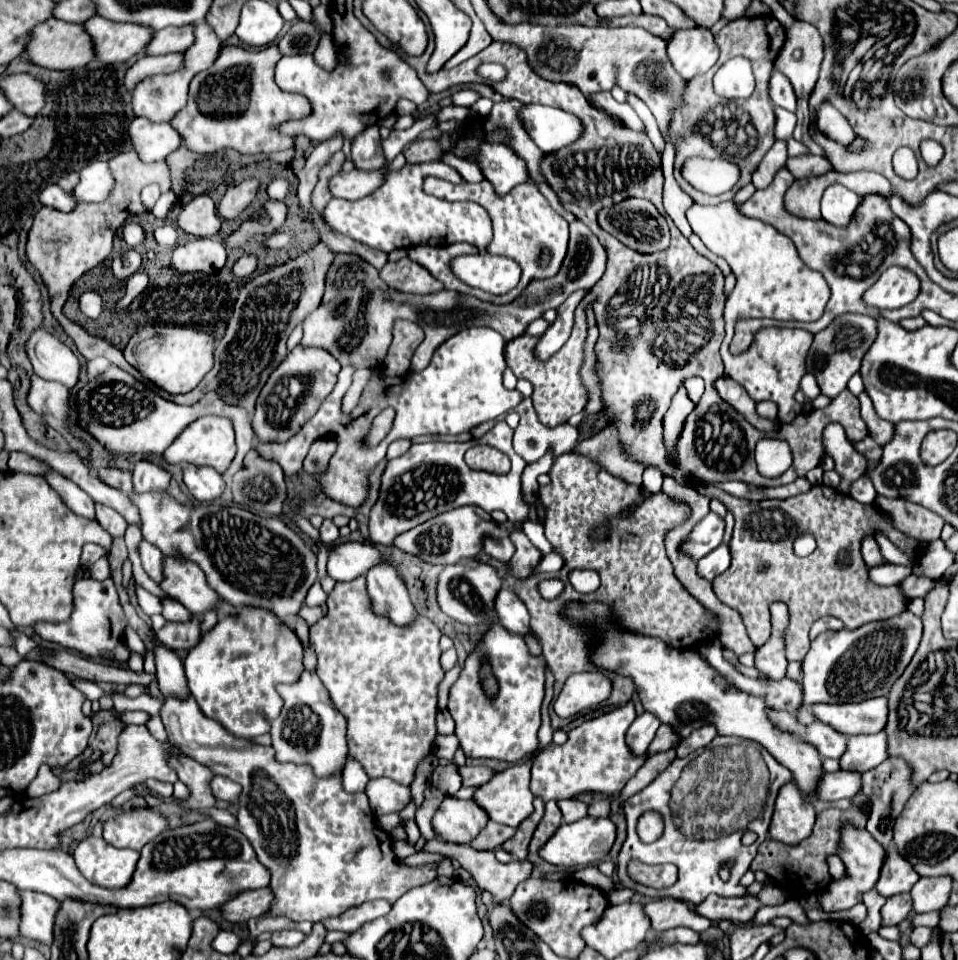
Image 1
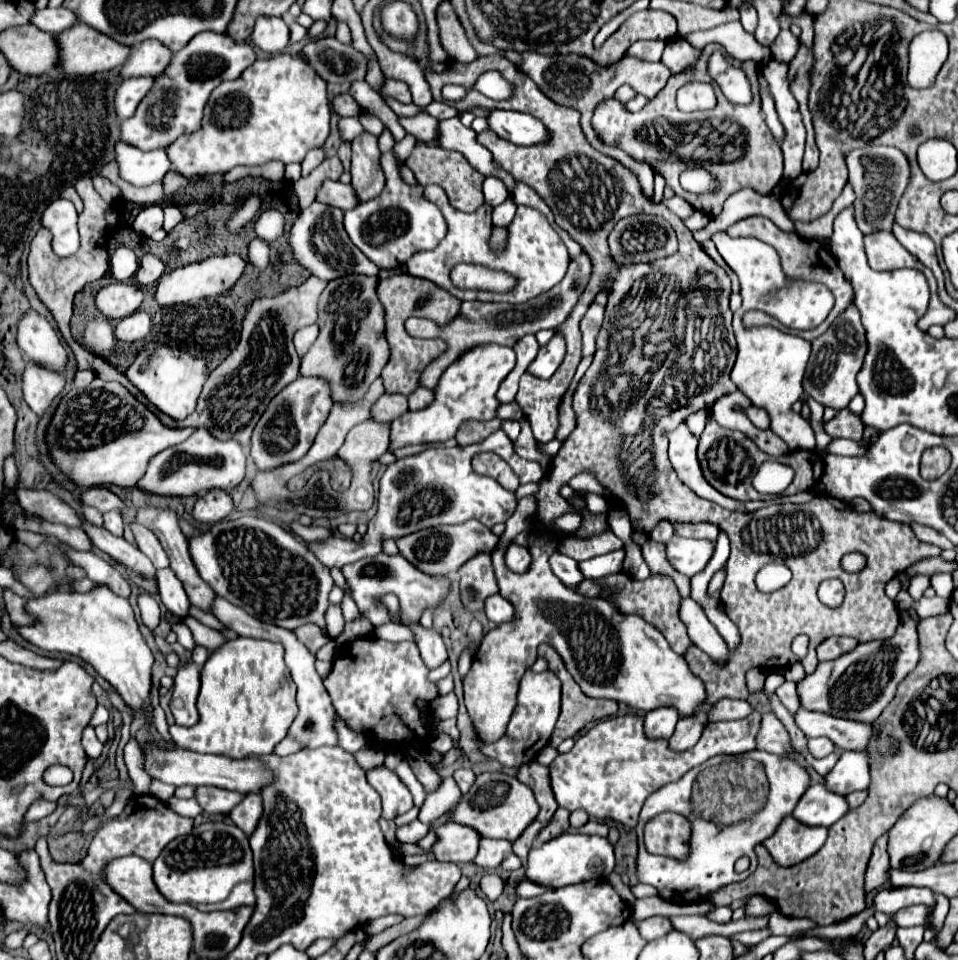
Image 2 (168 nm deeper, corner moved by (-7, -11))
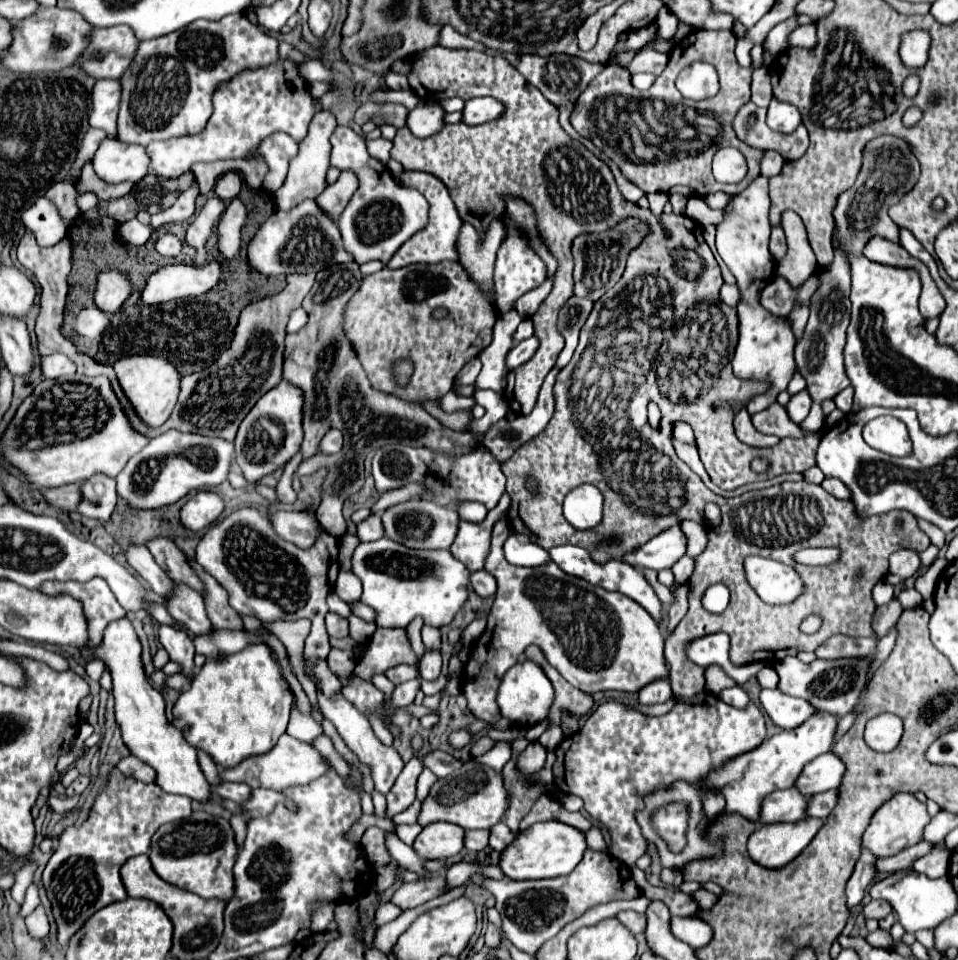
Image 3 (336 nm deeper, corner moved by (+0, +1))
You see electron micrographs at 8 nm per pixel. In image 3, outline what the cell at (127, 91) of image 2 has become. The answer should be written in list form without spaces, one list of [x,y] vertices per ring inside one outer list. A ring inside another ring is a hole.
[[[114,79],[96,81],[92,91],[90,127],[104,129],[108,139],[118,139],[116,137],[118,105],[120,105],[120,81],[114,81]]]

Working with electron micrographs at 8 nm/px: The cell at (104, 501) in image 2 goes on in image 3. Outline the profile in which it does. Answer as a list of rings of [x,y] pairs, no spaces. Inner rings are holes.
[[[62,485],[56,489],[44,491],[44,501],[52,507],[58,507],[62,511],[74,511],[80,499],[80,485]]]

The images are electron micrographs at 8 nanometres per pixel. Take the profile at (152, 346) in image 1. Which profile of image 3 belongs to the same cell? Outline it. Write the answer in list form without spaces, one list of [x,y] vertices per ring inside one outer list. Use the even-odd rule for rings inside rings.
[[[134,355],[126,359],[118,359],[114,363],[114,373],[132,409],[136,411],[136,415],[146,427],[152,429],[160,427],[170,417],[178,399],[178,385],[180,385],[180,375],[170,361],[154,355]]]

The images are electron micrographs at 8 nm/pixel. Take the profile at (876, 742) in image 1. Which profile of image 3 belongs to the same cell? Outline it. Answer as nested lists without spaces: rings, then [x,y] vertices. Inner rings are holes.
[[[824,753],[816,759],[812,759],[804,769],[802,775],[798,775],[794,787],[804,795],[816,795],[828,789],[836,789],[844,775],[844,763],[834,753]]]

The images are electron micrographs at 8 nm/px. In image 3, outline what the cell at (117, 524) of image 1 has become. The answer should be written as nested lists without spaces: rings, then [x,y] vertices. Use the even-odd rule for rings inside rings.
[[[92,475],[90,479],[82,481],[80,495],[82,499],[76,507],[80,515],[98,521],[108,521],[118,501],[116,481],[108,475]]]

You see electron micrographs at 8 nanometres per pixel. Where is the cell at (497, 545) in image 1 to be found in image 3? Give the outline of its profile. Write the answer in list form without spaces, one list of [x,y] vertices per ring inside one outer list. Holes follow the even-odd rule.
[[[512,533],[504,543],[504,557],[512,565],[520,567],[540,567],[550,561],[550,555],[546,549],[538,547],[538,543],[530,541],[526,535]]]

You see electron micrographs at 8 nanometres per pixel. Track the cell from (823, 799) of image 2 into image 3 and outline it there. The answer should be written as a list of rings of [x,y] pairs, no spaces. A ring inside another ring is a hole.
[[[794,787],[786,791],[774,791],[762,801],[762,815],[756,825],[770,823],[794,823],[806,817],[808,799],[802,797]]]

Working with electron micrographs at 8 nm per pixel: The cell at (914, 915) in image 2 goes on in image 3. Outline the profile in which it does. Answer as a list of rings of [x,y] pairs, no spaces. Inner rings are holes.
[[[870,901],[868,905],[864,905],[864,909],[862,909],[862,915],[864,915],[864,919],[884,919],[888,913],[892,913],[892,907],[890,907],[890,903],[886,903],[886,901]]]

